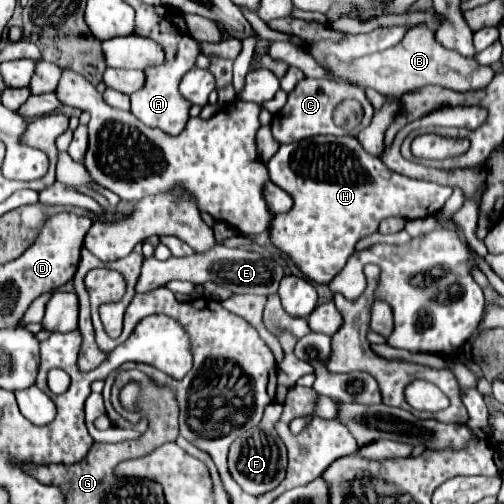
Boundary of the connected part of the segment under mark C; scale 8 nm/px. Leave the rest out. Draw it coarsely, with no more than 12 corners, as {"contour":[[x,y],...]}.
{"contour":[[303,78],[273,116],[279,144],[319,134],[345,134],[333,110],[343,100],[363,106],[359,128],[373,106],[357,86]]}

